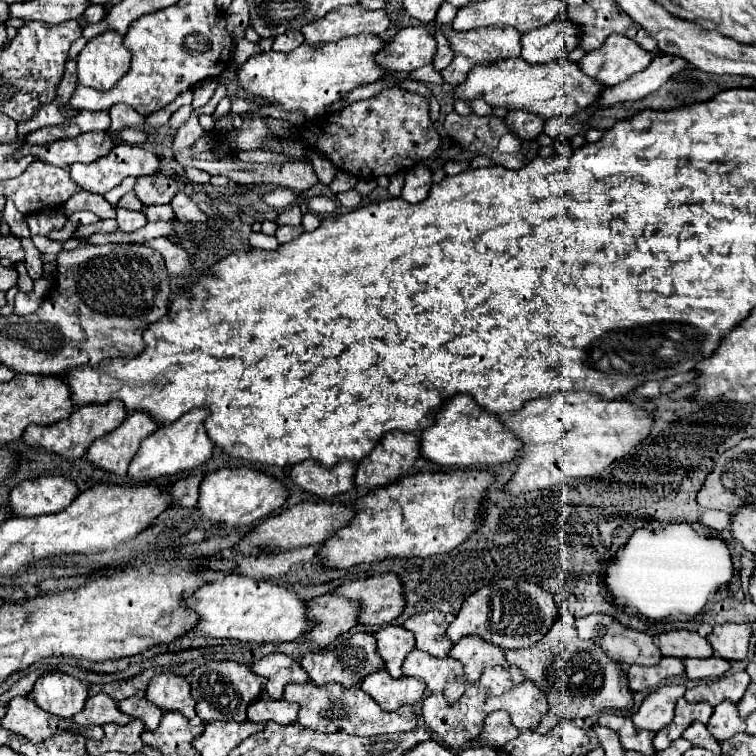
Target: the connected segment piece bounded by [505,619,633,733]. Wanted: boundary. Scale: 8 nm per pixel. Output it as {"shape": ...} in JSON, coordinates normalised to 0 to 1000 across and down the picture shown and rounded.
{"shape":[[[737,819],[716,848],[697,858],[668,861],[668,869],[724,919],[726,940],[710,962],[713,970],[724,970],[739,956],[739,951],[774,951],[800,940],[832,943],[837,938],[837,917],[832,914],[829,890],[821,877],[803,869],[803,864],[787,851],[771,848],[755,824]]]}

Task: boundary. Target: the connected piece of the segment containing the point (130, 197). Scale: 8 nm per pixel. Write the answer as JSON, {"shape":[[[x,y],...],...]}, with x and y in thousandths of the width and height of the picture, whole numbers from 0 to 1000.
{"shape":[[[173,253],[173,255],[168,255],[168,258],[163,258],[160,263],[157,263],[157,269],[155,269],[155,274],[163,274],[163,276],[187,276],[189,279],[189,269],[179,261],[179,255]]]}

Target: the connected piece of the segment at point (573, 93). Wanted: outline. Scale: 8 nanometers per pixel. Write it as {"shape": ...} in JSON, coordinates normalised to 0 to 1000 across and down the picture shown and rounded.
{"shape":[[[684,75],[628,86],[618,97],[618,104],[599,118],[599,131],[623,136],[626,131],[636,128],[649,142],[668,142],[673,147],[689,144],[726,157],[734,152],[758,152],[769,147],[771,142],[782,139],[798,118],[798,110],[771,99],[763,83],[755,83],[753,78],[739,78],[726,86],[700,86],[689,75]]]}

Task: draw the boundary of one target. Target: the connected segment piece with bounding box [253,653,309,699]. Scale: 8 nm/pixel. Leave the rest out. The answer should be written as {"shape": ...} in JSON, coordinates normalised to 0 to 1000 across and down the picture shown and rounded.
{"shape":[[[361,864],[361,866],[353,866],[343,874],[337,874],[335,888],[353,898],[351,914],[356,917],[358,925],[372,925],[374,911],[382,903],[406,903],[409,901],[409,893],[401,888],[401,882],[374,864]]]}

